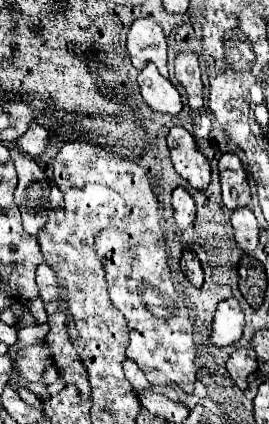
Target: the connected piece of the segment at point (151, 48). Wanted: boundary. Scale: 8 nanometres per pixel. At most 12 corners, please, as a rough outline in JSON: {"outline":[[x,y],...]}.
{"outline":[[152,18],[134,20],[128,54],[136,70],[154,62],[164,78],[166,36]]}

